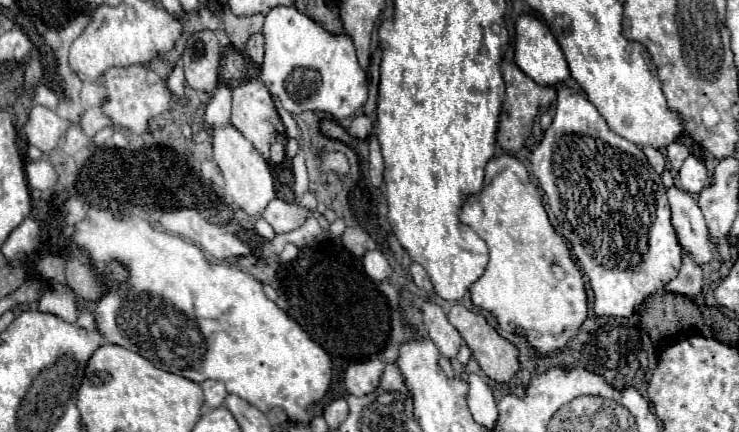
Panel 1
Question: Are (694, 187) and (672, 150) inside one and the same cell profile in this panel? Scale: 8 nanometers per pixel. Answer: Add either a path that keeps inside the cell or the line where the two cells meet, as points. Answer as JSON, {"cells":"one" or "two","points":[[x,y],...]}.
{"cells":"two","points":[[677,174],[681,169],[681,166],[684,164],[684,161],[691,155]]}

